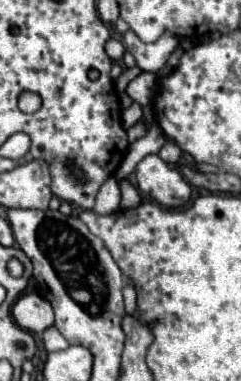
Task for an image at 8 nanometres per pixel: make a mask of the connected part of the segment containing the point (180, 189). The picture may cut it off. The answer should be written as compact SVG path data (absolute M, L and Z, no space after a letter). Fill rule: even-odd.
M159 155L143 157L137 163L135 175L139 189L165 207L181 207L191 197L191 185Z

